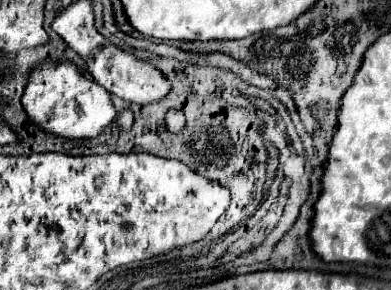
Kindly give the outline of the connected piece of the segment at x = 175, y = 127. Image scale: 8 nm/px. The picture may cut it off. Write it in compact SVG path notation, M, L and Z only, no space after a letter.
M168 111L168 115L166 115L166 129L170 133L180 133L184 129L184 125L186 125L186 119L184 119L184 115L180 111Z

